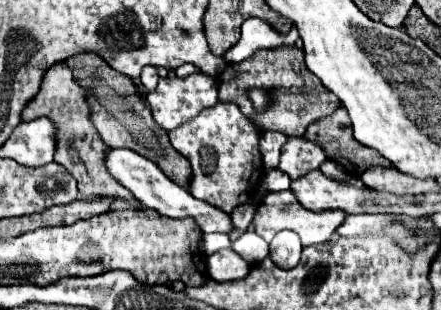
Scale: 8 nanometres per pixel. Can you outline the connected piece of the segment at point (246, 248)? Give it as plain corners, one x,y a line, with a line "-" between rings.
246,230
238,240
232,242
232,248
250,264
260,262
268,256
268,244
262,242
262,238
254,230

